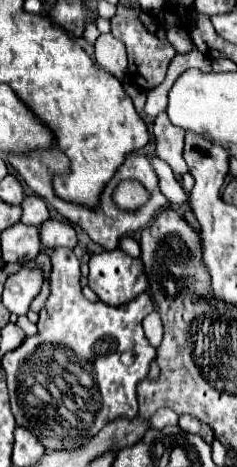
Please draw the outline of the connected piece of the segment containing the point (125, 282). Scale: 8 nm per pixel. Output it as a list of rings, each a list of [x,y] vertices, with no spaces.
[[[121,249],[103,251],[89,259],[89,287],[111,307],[119,307],[147,289],[147,279],[139,259],[131,259]]]

